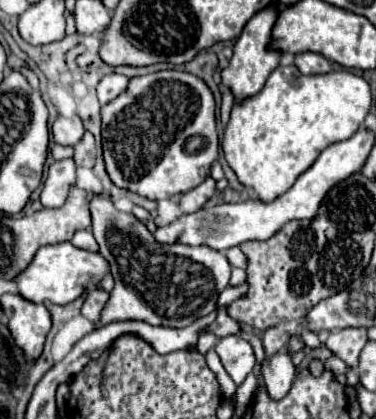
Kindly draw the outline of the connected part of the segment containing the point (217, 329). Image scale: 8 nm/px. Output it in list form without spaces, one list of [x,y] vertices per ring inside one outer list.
[[[220,310],[218,312],[218,318],[206,328],[206,332],[222,338],[222,336],[228,336],[228,334],[238,334],[240,332],[240,324],[236,320],[232,320],[226,310]]]

